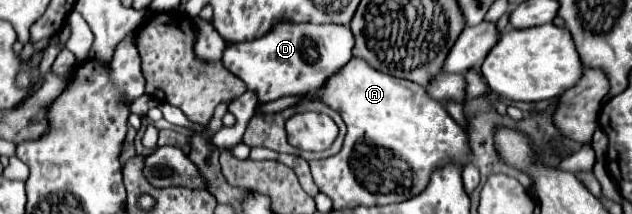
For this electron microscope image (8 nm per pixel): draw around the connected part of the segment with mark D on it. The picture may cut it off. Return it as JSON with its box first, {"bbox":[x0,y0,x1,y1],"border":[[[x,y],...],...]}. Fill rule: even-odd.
{"bbox":[222,24,354,102],"border":[[[276,24],[268,36],[256,42],[228,44],[222,64],[236,74],[248,90],[258,94],[260,102],[270,102],[282,96],[306,94],[306,90],[320,88],[332,72],[340,70],[344,62],[352,58],[354,36],[348,26],[342,24]]]}

